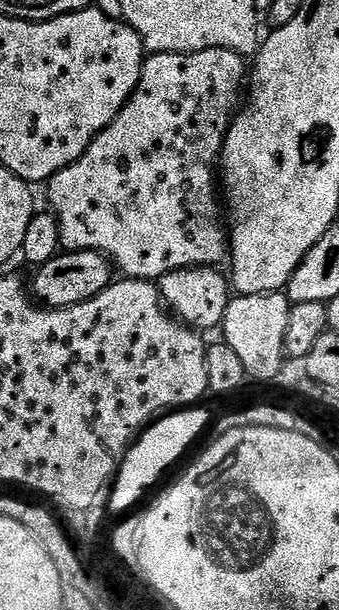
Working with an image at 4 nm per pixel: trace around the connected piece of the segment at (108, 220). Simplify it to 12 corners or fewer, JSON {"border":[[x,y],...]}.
{"border":[[147,55],[48,182],[123,277],[225,265],[214,201],[247,61]]}

